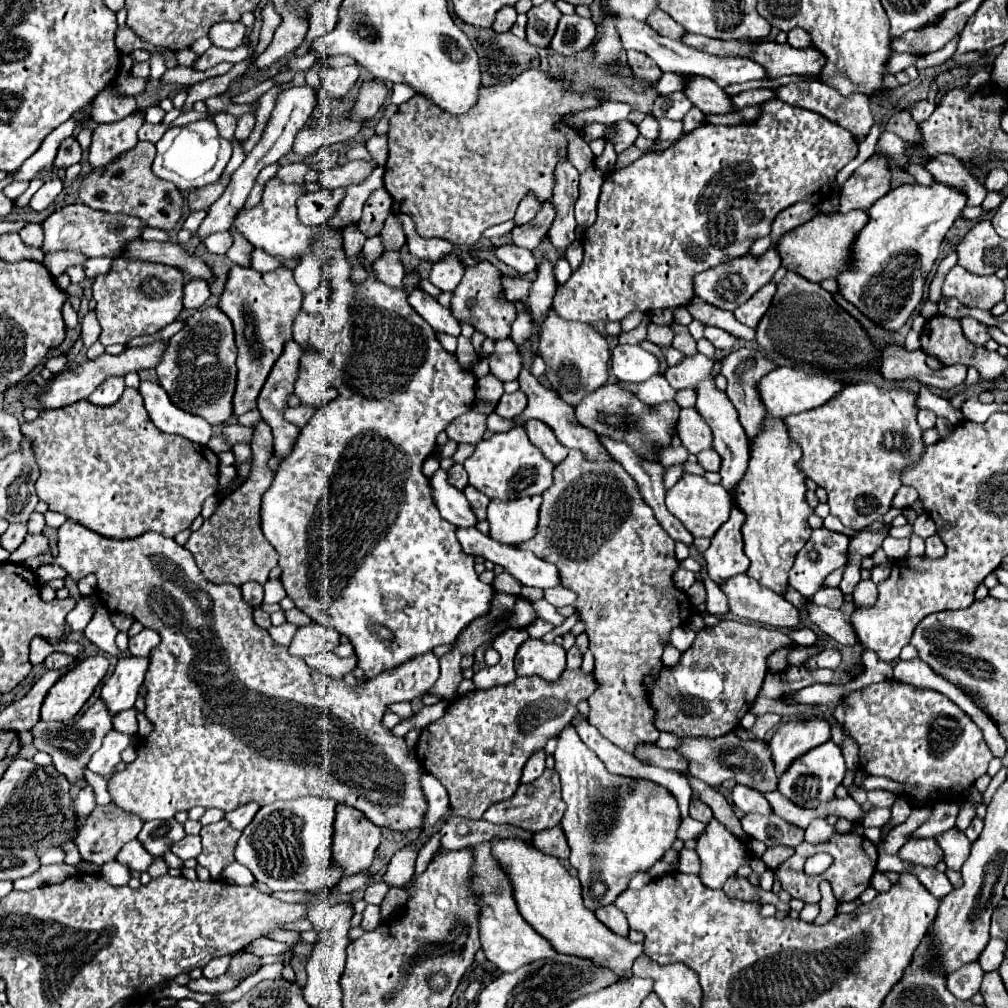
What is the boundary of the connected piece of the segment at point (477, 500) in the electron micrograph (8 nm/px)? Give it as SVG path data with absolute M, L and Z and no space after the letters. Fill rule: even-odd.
M470 484L464 488L464 494L466 494L466 498L468 498L470 506L472 506L472 512L474 512L476 518L478 518L478 522L486 520L486 508L488 508L490 498L486 498L486 494L480 494L480 492L478 492L474 486L470 486Z

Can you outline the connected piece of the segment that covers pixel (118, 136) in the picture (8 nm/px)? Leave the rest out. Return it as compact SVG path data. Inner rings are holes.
M136 110L128 118L110 124L98 124L92 134L92 144L88 148L88 160L92 166L106 166L118 154L130 150L138 142L138 130L144 124L144 112Z

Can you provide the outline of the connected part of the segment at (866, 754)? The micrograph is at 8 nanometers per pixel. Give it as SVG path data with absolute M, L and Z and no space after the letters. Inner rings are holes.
M888 680L866 686L864 690L850 694L844 702L848 704L844 728L860 744L860 768L866 774L886 776L906 784L906 794L912 804L932 804L940 798L930 798L930 796L942 790L950 790L948 800L958 800L960 798L958 794L970 788L974 780L986 774L988 770L992 752L984 742L982 730L964 710L960 710L950 698L946 698L940 692Z

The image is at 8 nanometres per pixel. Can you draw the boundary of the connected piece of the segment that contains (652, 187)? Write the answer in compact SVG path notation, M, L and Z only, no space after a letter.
M772 98L768 102L760 104L760 116L756 122L752 124L740 124L740 126L714 126L714 124L702 124L698 128L694 128L692 132L684 134L680 140L676 140L670 148L662 150L662 152L648 152L644 156L640 156L636 162L632 162L626 168L614 170L608 174L600 198L598 198L598 218L596 222L584 232L584 260L580 264L578 270L572 272L570 280L566 284L558 286L558 292L554 296L554 310L556 314L560 314L564 320L574 320L574 322L586 322L586 324L596 324L596 322L610 322L610 320L622 320L626 314L634 312L634 310L642 310L642 312L650 312L650 310L658 310L658 308L680 308L680 306L688 306L690 300L694 298L692 294L692 278L698 272L704 272L708 268L714 268L718 264L724 264L732 258L744 256L750 246L754 244L756 238L768 236L770 234L770 226L772 220L776 218L778 212L782 212L784 208L796 204L796 202L812 202L814 206L820 206L822 202L826 202L832 196L832 182L836 180L836 174L858 154L858 144L856 138L840 128L838 124L830 122L828 118L814 114L812 110L804 110L804 108L796 108L796 106L788 106L786 102L780 102L778 98Z

